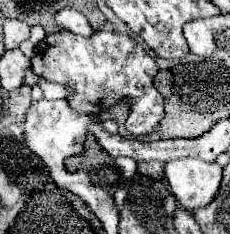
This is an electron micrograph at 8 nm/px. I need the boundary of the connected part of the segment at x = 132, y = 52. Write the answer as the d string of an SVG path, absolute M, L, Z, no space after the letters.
M59 31L47 35L43 43L35 49L33 57L33 73L45 77L49 81L57 81L67 85L73 95L69 97L69 105L81 113L101 113L121 99L131 101L131 113L127 117L127 131L133 137L149 135L159 121L165 117L163 97L155 91L153 77L157 75L157 63L147 51L129 35L95 31L89 39L79 37L71 31Z

